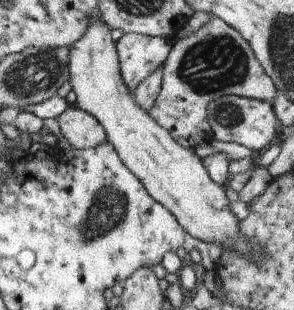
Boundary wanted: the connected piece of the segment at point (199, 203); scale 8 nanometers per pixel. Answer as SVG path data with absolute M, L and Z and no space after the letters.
M92 18L88 22L88 28L80 40L76 40L72 46L68 47L67 60L68 81L75 94L74 105L84 112L93 116L106 133L106 142L114 148L122 163L144 187L148 196L153 201L163 205L171 212L180 228L184 229L192 238L208 242L208 244L218 244L221 250L228 248L242 258L246 258L250 264L258 262L262 256L260 246L248 242L240 234L240 220L230 212L228 200L226 199L225 186L214 183L202 167L200 159L191 150L182 148L176 141L144 110L136 106L133 93L126 88L120 76L115 42L110 38L110 28L101 18Z

